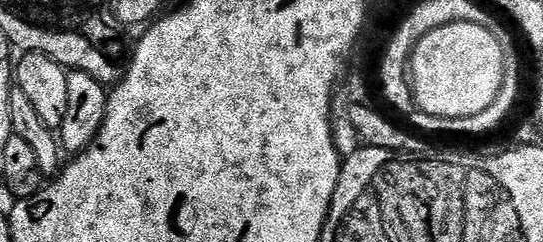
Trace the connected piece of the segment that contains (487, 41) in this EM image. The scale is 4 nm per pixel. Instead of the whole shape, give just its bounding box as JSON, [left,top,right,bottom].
[409,23,504,119]

